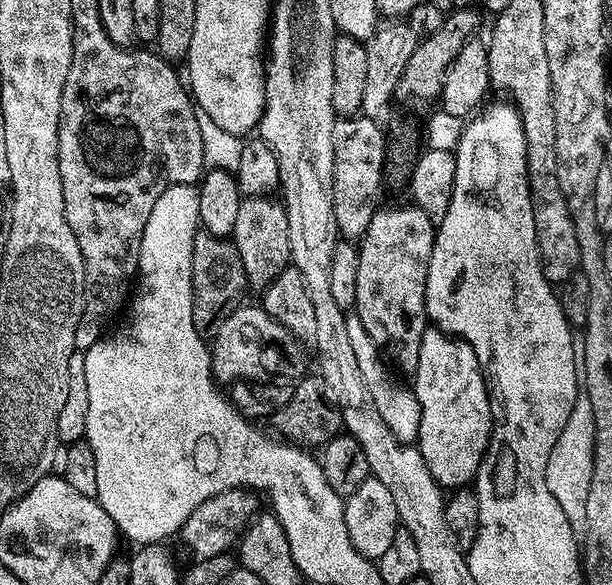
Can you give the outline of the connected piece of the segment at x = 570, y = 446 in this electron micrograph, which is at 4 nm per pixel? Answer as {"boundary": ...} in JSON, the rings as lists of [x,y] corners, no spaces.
{"boundary":[[[577,403],[572,406],[566,427],[562,427],[554,443],[554,451],[550,451],[550,459],[546,463],[546,487],[550,487],[550,495],[558,499],[558,507],[562,507],[570,527],[578,535],[586,531],[586,495],[590,495],[593,451],[594,415],[587,403]]]}

